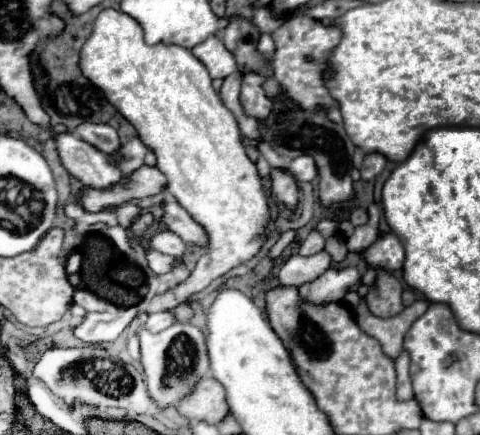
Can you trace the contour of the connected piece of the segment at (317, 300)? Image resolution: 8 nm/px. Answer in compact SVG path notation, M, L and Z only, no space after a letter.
M329 268L323 276L319 276L315 282L299 286L299 296L303 302L321 306L321 304L331 304L331 302L341 302L345 292L359 282L359 272L357 268Z

